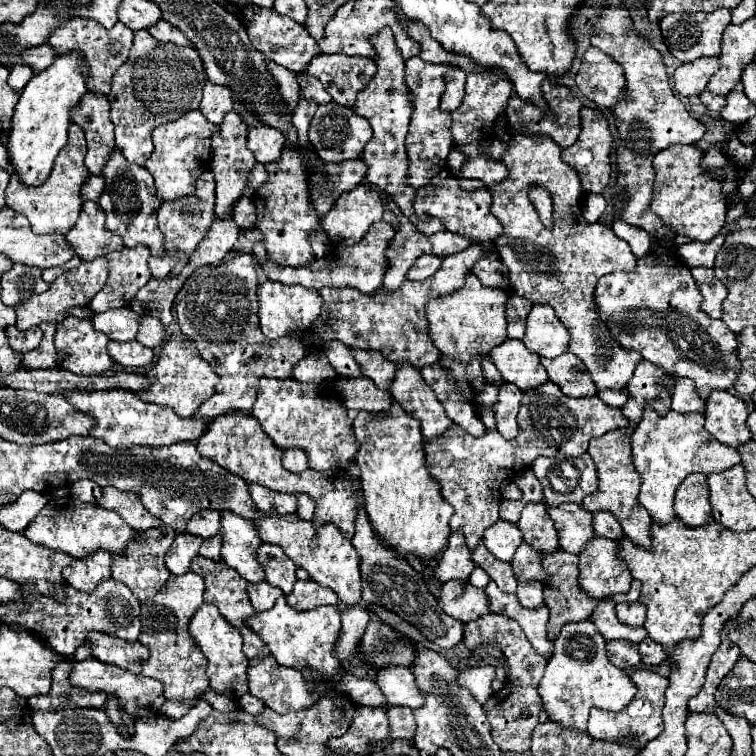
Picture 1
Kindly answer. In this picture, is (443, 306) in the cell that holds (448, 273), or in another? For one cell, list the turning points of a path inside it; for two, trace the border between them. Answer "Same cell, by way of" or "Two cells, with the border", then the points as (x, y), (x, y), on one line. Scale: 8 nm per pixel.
Two cells, with the border (429, 330), (426, 305), (432, 299), (444, 297), (444, 295), (450, 295), (450, 293), (463, 289), (466, 275), (472, 272)

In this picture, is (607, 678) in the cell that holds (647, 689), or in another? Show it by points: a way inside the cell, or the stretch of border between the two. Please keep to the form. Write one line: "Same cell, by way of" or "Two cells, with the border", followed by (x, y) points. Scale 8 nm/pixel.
Two cells, with the border (587, 732), (590, 709), (598, 708), (621, 711), (632, 702), (632, 699), (636, 696), (637, 689), (636, 685), (630, 681), (629, 674)

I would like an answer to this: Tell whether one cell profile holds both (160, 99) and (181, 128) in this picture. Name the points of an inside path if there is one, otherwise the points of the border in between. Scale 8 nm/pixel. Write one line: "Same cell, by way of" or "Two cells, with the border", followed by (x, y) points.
Two cells, with the border (144, 166), (154, 150), (151, 138), (152, 131), (160, 125), (179, 119), (184, 113), (199, 109)

